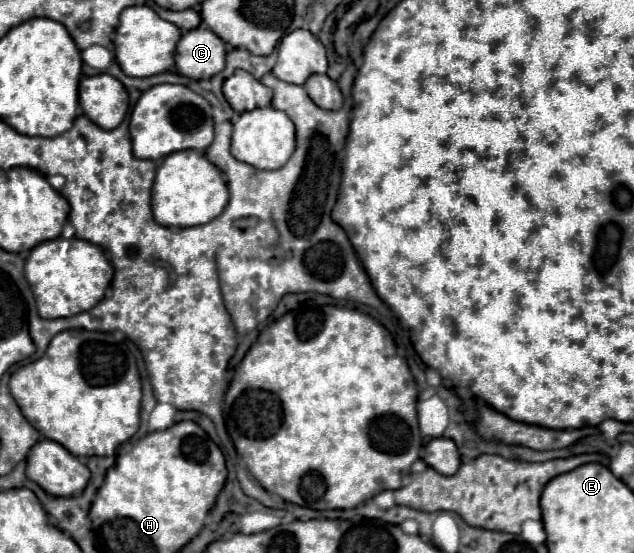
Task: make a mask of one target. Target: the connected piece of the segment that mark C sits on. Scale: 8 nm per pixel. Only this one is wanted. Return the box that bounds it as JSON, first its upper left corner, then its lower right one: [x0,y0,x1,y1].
[176,26,224,80]

